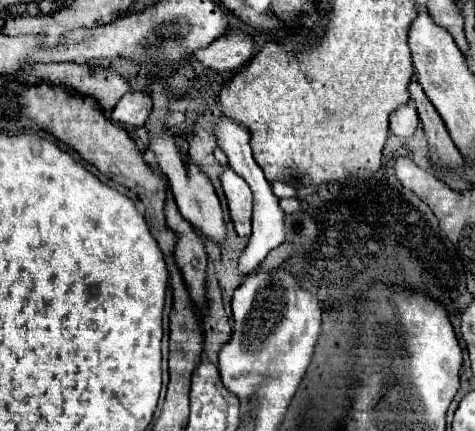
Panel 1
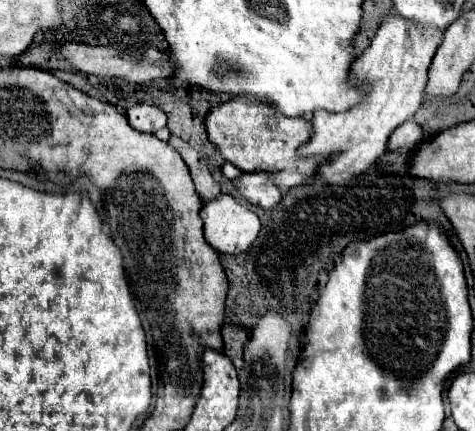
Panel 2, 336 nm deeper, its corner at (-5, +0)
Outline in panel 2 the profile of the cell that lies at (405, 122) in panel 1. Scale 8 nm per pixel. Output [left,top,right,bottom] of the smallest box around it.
[388,119,422,151]

